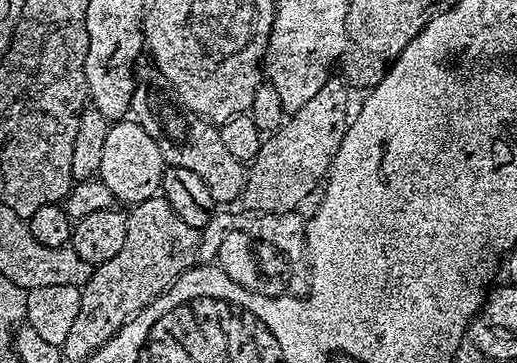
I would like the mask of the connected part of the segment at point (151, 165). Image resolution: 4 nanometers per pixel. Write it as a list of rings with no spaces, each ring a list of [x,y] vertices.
[[[126,117],[114,122],[107,133],[107,141],[103,141],[103,161],[99,178],[107,189],[111,189],[114,200],[121,199],[128,205],[136,205],[154,198],[162,190],[162,179],[167,164],[161,155],[161,144],[147,133],[132,118]]]

